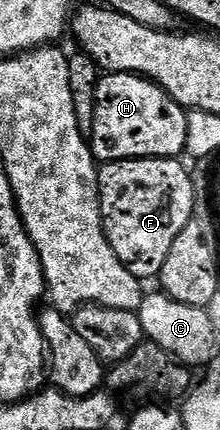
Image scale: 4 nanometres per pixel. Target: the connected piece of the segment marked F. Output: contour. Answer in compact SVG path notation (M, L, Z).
M180 158L176 159L118 159L115 163L104 164L97 172L97 188L101 194L101 224L105 226L105 236L115 249L115 257L123 261L123 265L136 279L156 280L163 269L163 261L167 261L167 253L171 253L171 245L175 245L175 237L183 233L183 229L194 218L193 211L193 179L185 172Z

